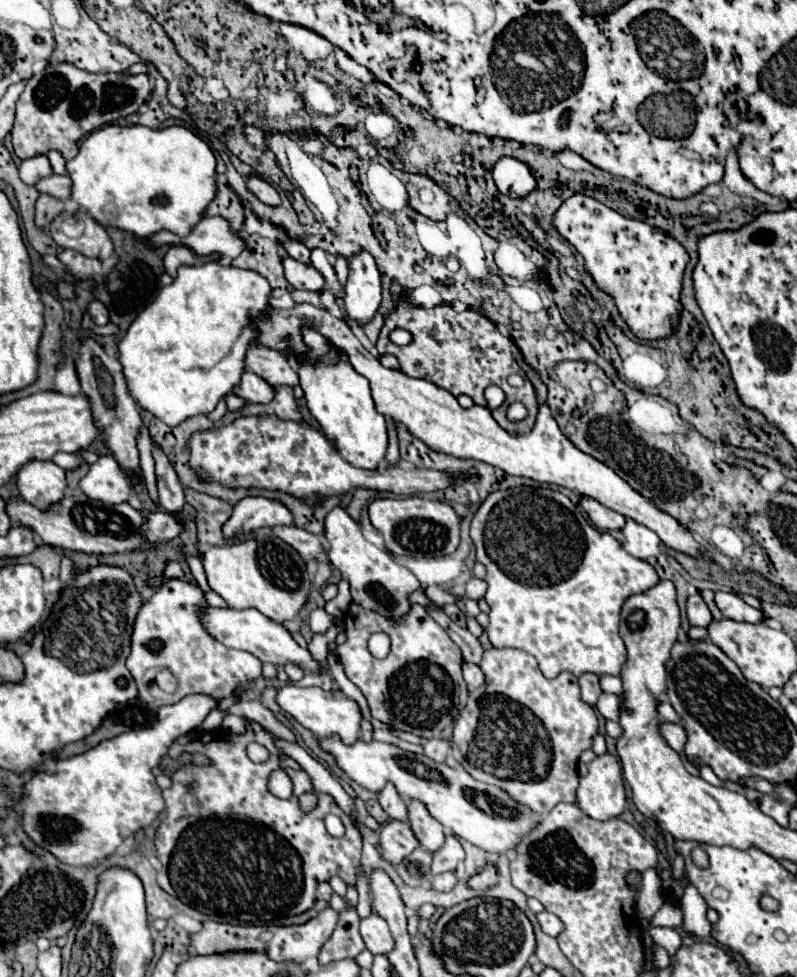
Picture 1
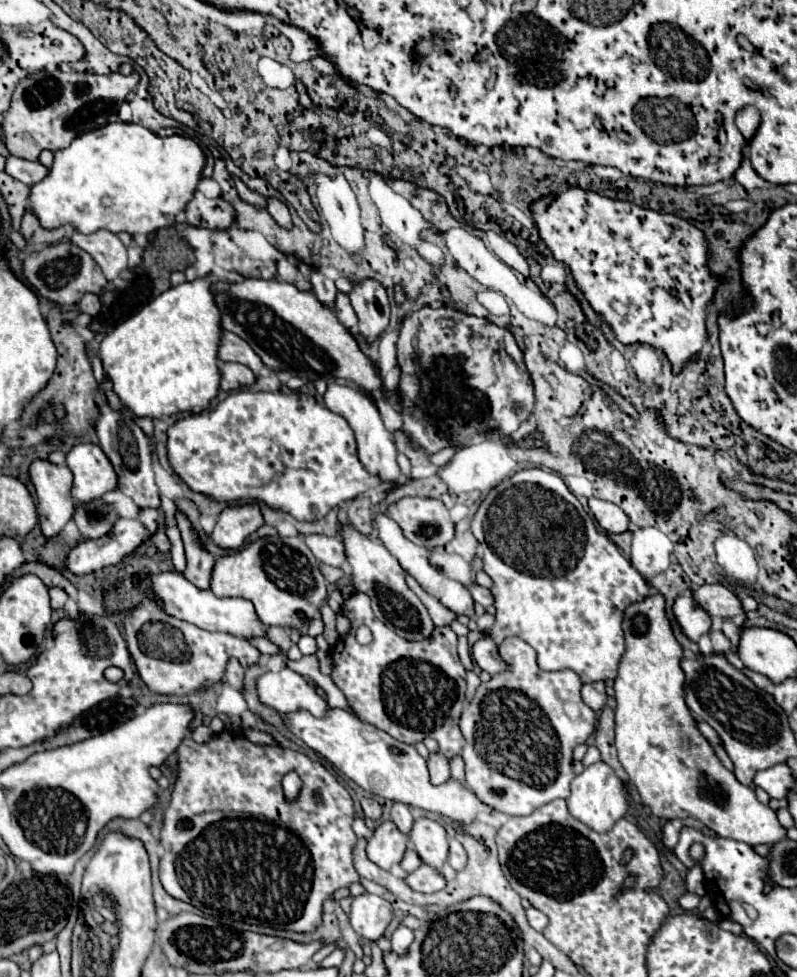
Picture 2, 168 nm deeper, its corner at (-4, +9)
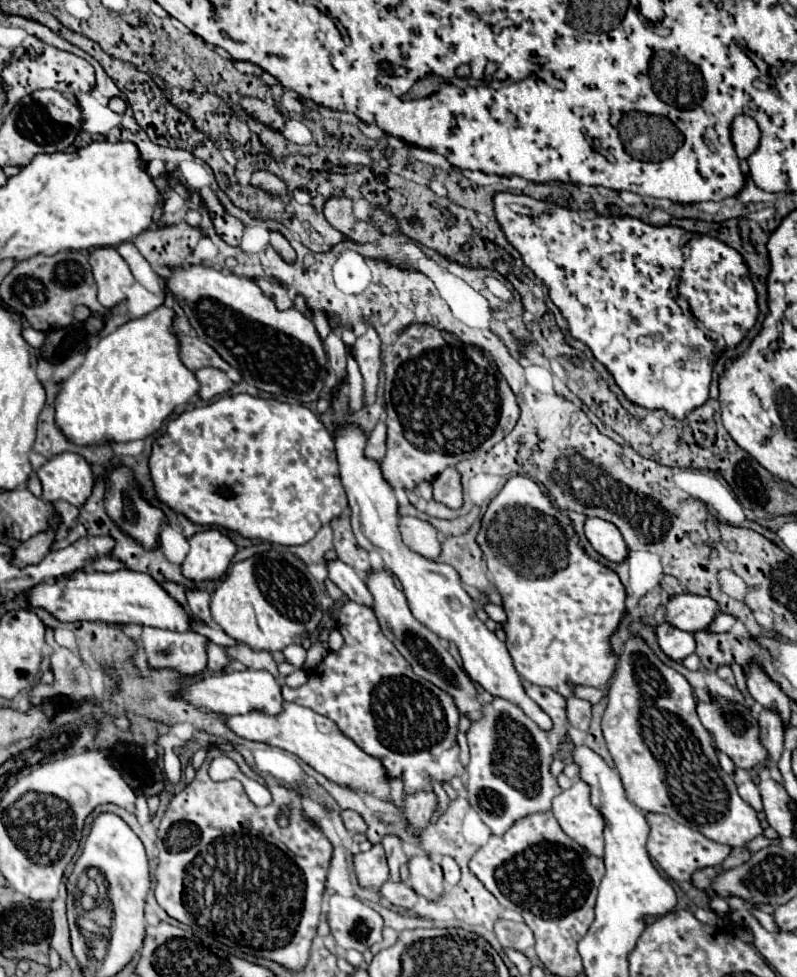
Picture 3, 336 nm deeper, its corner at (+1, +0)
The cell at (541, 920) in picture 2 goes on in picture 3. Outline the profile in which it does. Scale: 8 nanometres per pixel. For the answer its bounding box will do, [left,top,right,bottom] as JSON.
[493,919,535,953]

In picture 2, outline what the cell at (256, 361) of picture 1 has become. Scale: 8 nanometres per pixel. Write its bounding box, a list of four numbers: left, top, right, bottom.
[218,332,264,372]

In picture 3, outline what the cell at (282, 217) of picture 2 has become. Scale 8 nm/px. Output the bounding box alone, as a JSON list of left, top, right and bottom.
[271,231,295,263]

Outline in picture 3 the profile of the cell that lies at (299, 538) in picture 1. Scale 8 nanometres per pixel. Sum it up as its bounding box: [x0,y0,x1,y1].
[329,561,371,607]

